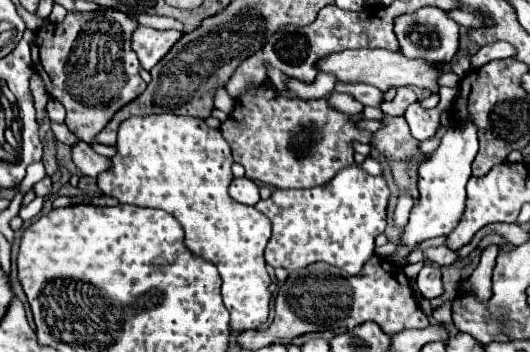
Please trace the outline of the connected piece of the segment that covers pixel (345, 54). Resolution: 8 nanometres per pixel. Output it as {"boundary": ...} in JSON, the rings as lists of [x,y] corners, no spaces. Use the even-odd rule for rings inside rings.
{"boundary":[[[369,48],[345,50],[341,53],[333,53],[329,59],[323,59],[319,67],[321,67],[321,71],[335,73],[337,79],[343,83],[369,83],[383,93],[387,93],[391,87],[403,87],[403,85],[421,87],[421,89],[429,89],[431,93],[439,93],[437,79],[441,77],[441,69],[423,59],[409,59],[399,51],[391,53],[387,49]]]}

